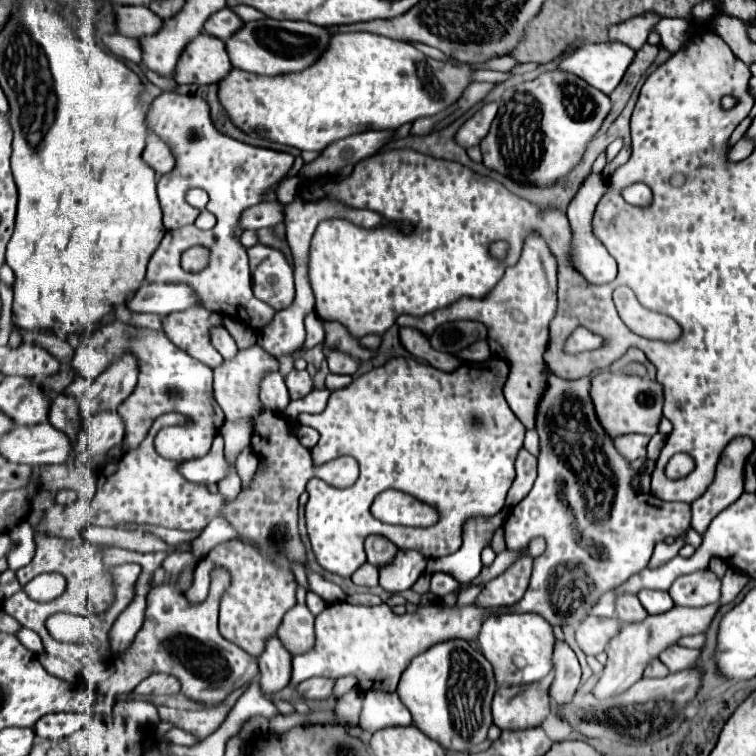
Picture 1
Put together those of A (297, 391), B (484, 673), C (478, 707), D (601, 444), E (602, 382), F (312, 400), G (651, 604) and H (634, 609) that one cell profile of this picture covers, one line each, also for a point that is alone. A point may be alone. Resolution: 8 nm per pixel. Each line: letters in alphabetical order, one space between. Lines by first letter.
A
B C
D
E
F
G
H

